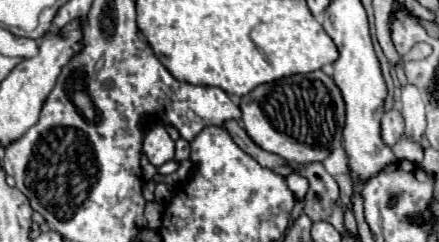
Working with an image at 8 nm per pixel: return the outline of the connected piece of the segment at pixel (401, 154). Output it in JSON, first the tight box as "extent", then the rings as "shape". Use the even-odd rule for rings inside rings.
{"extent":[392,136,422,164],"shape":[[[402,136],[398,140],[398,144],[394,144],[392,152],[394,152],[394,156],[398,160],[410,160],[414,164],[422,162],[422,148],[420,148],[420,144],[414,144],[414,140],[410,140],[408,136]]]}

